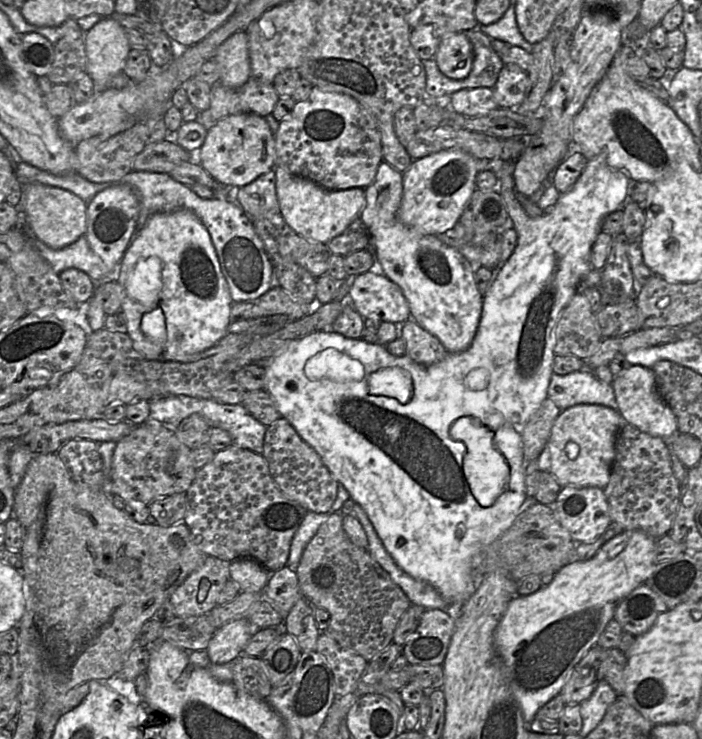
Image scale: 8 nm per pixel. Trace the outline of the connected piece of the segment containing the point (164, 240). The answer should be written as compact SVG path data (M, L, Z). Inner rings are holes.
M178 209L149 216L141 231L132 238L119 263L116 283L120 288L127 334L134 349L146 359L187 362L188 358L210 348L228 333L233 304L229 288L210 234L190 210Z

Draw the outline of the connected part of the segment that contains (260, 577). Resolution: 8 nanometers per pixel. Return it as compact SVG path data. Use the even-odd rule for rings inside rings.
M251 558L236 559L230 564L230 578L244 592L264 594L270 576L270 571Z

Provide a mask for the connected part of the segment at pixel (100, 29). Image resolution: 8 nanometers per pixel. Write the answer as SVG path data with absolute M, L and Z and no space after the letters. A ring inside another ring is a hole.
M102 17L90 30L85 32L86 72L93 80L95 93L109 88L109 81L119 72L123 72L128 53L131 49L126 30L111 17Z

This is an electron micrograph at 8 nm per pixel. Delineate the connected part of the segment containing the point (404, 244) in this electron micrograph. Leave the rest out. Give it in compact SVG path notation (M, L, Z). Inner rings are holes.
M382 161L371 185L365 188L365 206L360 213L370 235L370 248L380 272L396 283L405 296L411 319L438 338L448 353L467 350L474 340L483 308L483 295L476 283L470 262L456 249L444 244L437 235L423 235L406 226L399 217L403 194L403 173Z

